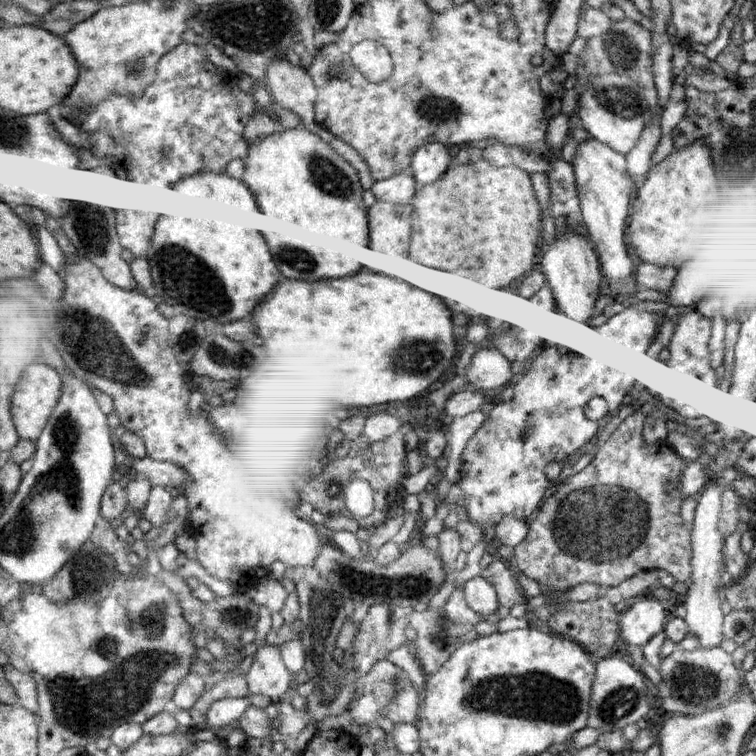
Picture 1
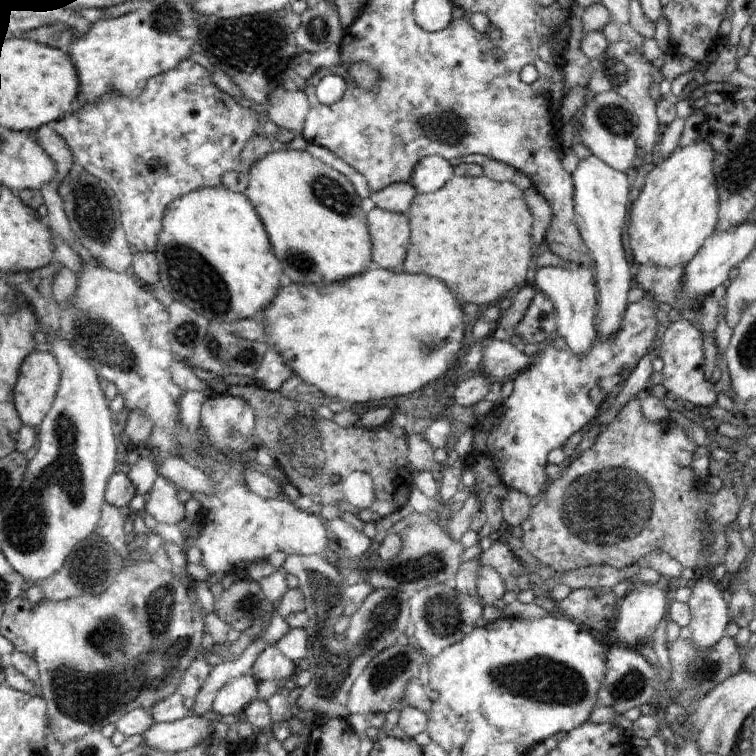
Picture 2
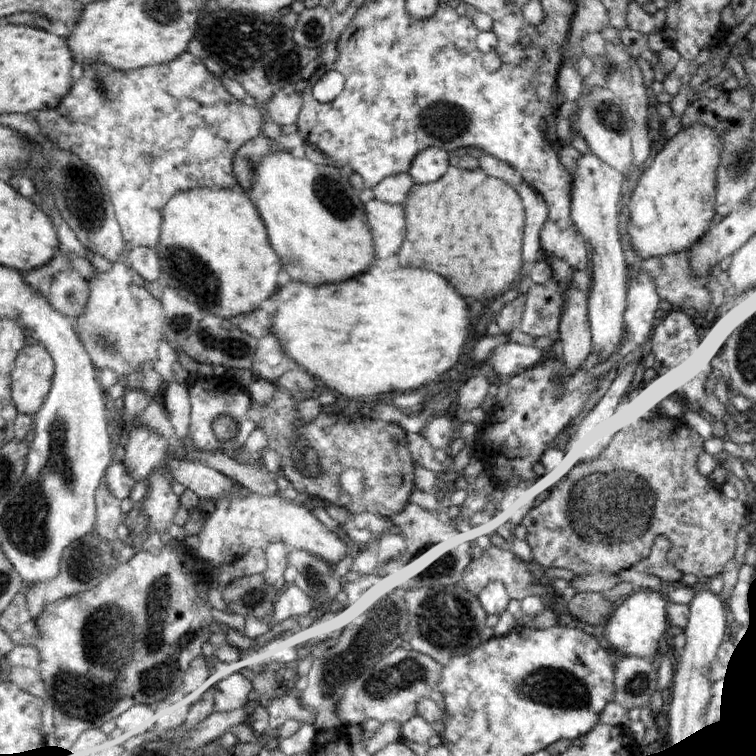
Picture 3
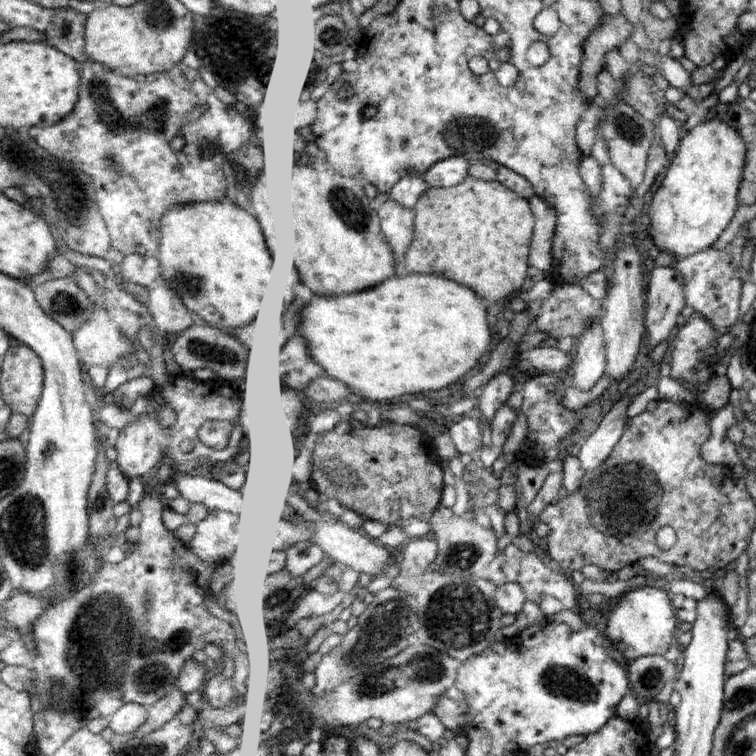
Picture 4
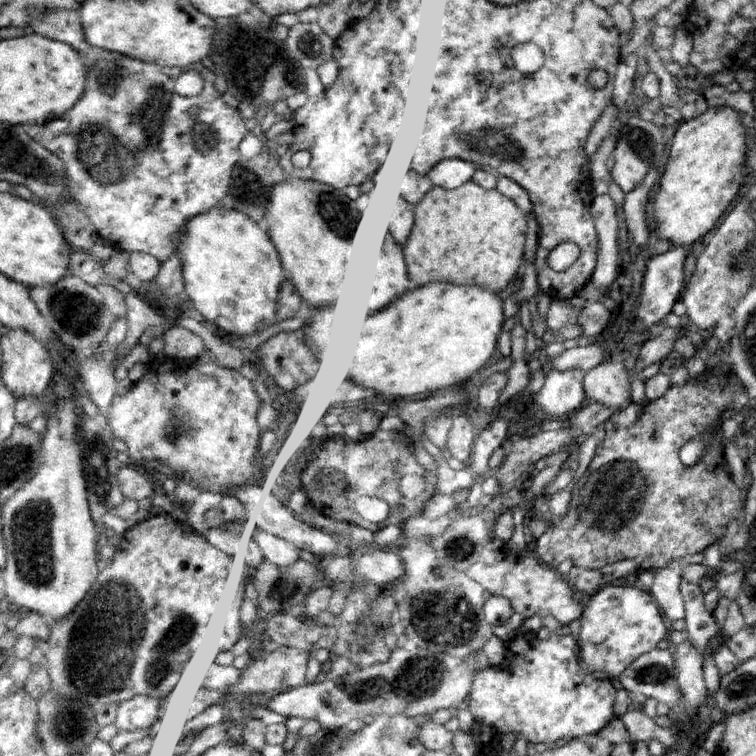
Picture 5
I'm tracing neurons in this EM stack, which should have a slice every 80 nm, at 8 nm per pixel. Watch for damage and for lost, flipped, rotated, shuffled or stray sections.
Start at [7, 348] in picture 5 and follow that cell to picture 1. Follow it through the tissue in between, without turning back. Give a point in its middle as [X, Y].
[40, 390]

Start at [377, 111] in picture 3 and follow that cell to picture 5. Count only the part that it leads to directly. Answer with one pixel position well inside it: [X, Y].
[396, 92]

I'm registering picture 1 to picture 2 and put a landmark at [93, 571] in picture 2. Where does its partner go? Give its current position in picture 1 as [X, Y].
[90, 580]

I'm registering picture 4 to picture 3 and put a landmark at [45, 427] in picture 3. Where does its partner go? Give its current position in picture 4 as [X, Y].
[38, 433]

